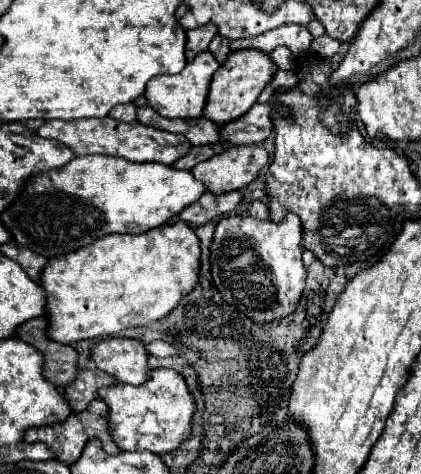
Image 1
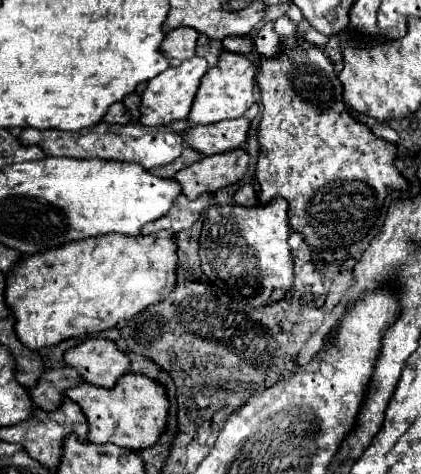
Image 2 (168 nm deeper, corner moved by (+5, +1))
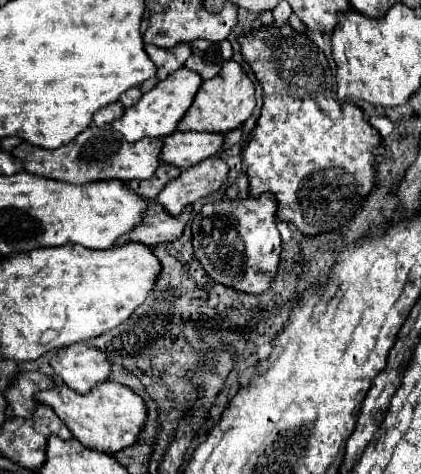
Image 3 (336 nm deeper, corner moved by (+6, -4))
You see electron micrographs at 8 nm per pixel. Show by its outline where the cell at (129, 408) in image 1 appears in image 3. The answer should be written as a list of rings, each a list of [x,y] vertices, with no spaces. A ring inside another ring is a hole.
[[[104,381],[92,387],[90,393],[76,393],[66,385],[58,385],[52,389],[44,389],[36,395],[36,399],[54,409],[54,413],[66,423],[72,431],[74,439],[78,439],[88,449],[96,449],[102,453],[116,453],[126,445],[132,445],[138,439],[138,433],[146,421],[146,405],[144,401],[126,385]]]

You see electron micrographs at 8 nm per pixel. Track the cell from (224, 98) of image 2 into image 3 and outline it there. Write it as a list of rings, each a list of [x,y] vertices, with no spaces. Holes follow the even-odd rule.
[[[224,61],[218,77],[204,81],[196,93],[192,107],[186,117],[178,123],[180,131],[208,131],[208,133],[228,133],[244,125],[244,121],[252,115],[254,101],[254,85],[244,69],[236,61]]]

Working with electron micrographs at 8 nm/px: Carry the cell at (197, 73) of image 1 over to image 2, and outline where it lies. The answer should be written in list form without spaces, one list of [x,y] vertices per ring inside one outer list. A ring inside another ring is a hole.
[[[193,56],[189,60],[185,60],[181,66],[177,68],[167,68],[165,72],[157,74],[155,78],[151,78],[147,82],[145,92],[141,94],[141,124],[147,126],[159,126],[159,124],[167,124],[171,120],[181,120],[187,118],[193,106],[193,98],[199,90],[199,80],[201,76],[207,72],[207,60]]]

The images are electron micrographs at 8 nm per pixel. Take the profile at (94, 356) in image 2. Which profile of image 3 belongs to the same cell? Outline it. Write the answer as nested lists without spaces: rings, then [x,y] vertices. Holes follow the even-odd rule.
[[[74,343],[70,347],[58,349],[58,353],[50,359],[50,365],[54,373],[78,393],[90,391],[92,385],[106,381],[110,373],[106,355],[84,343]]]

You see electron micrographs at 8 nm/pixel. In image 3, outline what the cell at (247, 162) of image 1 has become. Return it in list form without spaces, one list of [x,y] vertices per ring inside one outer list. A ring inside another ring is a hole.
[[[210,157],[194,167],[182,171],[172,179],[156,197],[168,215],[176,217],[186,205],[214,193],[224,185],[228,177],[228,165],[220,157]]]

